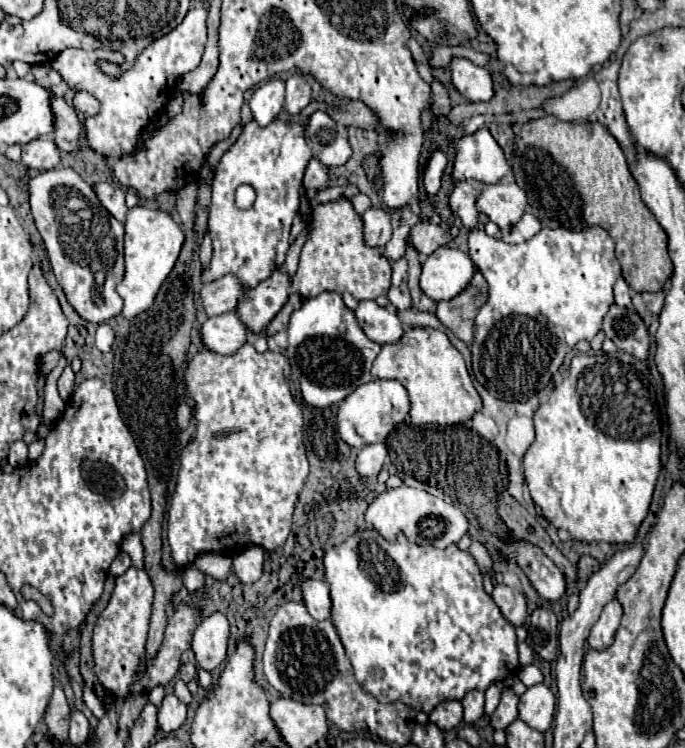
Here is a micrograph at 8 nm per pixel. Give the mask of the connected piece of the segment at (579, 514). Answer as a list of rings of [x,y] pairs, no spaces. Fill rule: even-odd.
[[[580,354],[580,356],[574,356],[572,364],[570,364],[568,380],[558,384],[554,388],[554,392],[550,394],[550,398],[544,404],[540,404],[540,408],[534,414],[534,424],[536,424],[536,440],[532,442],[528,452],[524,454],[524,476],[526,476],[526,484],[528,484],[528,490],[530,490],[530,496],[532,496],[534,504],[542,508],[542,516],[550,524],[554,524],[556,528],[568,530],[574,540],[608,542],[608,544],[632,544],[636,534],[638,534],[640,524],[644,522],[644,518],[648,514],[654,484],[656,484],[656,478],[660,474],[660,436],[662,436],[658,416],[656,416],[654,406],[650,402],[650,392],[648,392],[646,384],[642,382],[640,372],[632,364],[620,362],[618,358],[608,356],[608,354],[598,354],[598,356]]]

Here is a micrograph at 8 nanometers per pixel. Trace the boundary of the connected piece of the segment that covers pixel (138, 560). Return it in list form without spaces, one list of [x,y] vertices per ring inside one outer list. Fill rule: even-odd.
[[[138,534],[128,536],[122,542],[122,550],[132,558],[134,568],[144,568],[144,546],[142,546],[142,540],[140,540]]]

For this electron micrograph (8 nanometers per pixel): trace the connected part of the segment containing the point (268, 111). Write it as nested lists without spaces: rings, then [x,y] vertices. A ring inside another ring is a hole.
[[[278,76],[266,80],[262,86],[256,88],[248,104],[252,108],[254,120],[260,126],[270,124],[278,116],[278,112],[284,108],[284,80]]]

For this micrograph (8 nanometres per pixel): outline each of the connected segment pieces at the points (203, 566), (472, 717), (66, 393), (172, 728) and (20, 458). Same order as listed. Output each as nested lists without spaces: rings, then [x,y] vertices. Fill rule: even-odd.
[[[206,552],[202,556],[196,558],[194,566],[204,572],[204,574],[210,574],[212,578],[220,578],[224,580],[232,568],[232,558],[230,556],[220,556],[220,554],[214,554],[214,552]]]
[[[478,690],[468,692],[462,698],[462,706],[464,706],[464,722],[466,724],[474,724],[482,718],[484,714],[484,694]]]
[[[70,364],[64,368],[62,376],[58,378],[58,392],[60,392],[60,398],[62,400],[68,400],[72,396],[72,390],[74,390],[74,372],[70,368]]]
[[[166,694],[162,706],[158,708],[158,724],[164,732],[176,732],[186,722],[186,704],[182,704],[176,694]]]
[[[18,440],[10,446],[10,452],[8,452],[8,462],[10,466],[18,468],[20,464],[24,464],[28,460],[28,444],[24,440]]]

